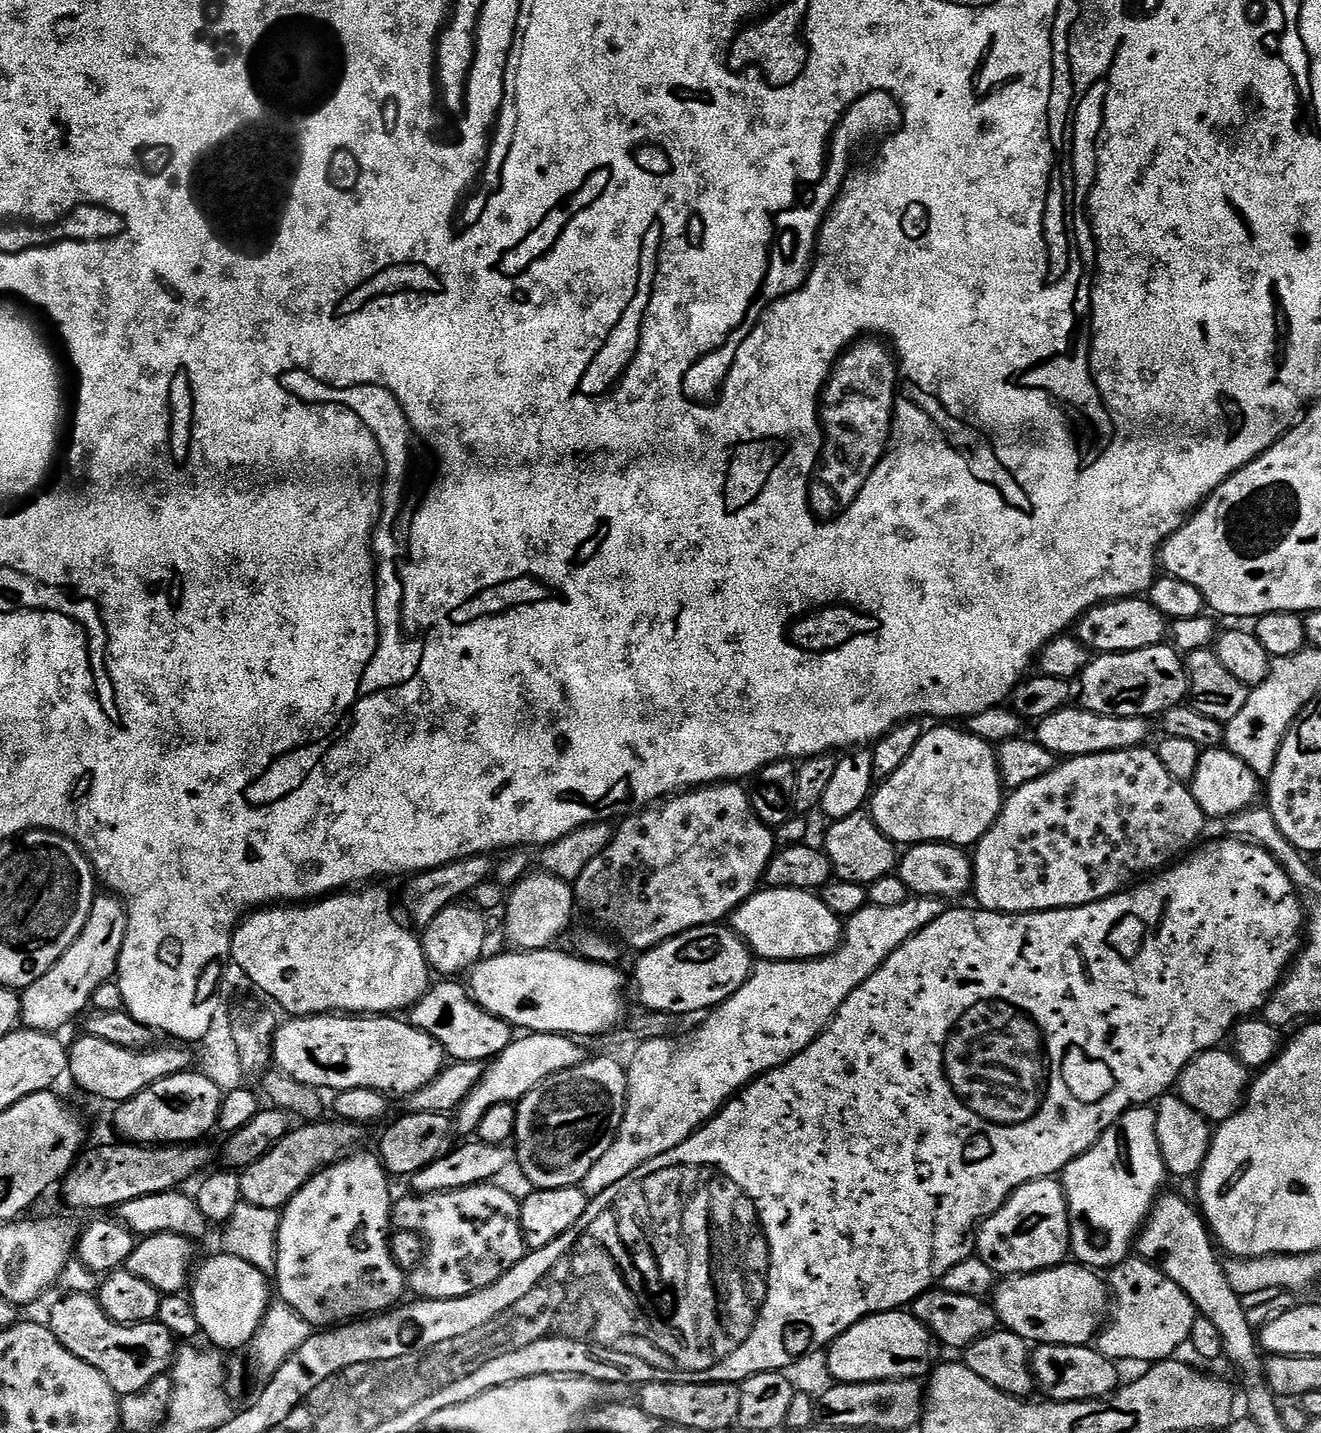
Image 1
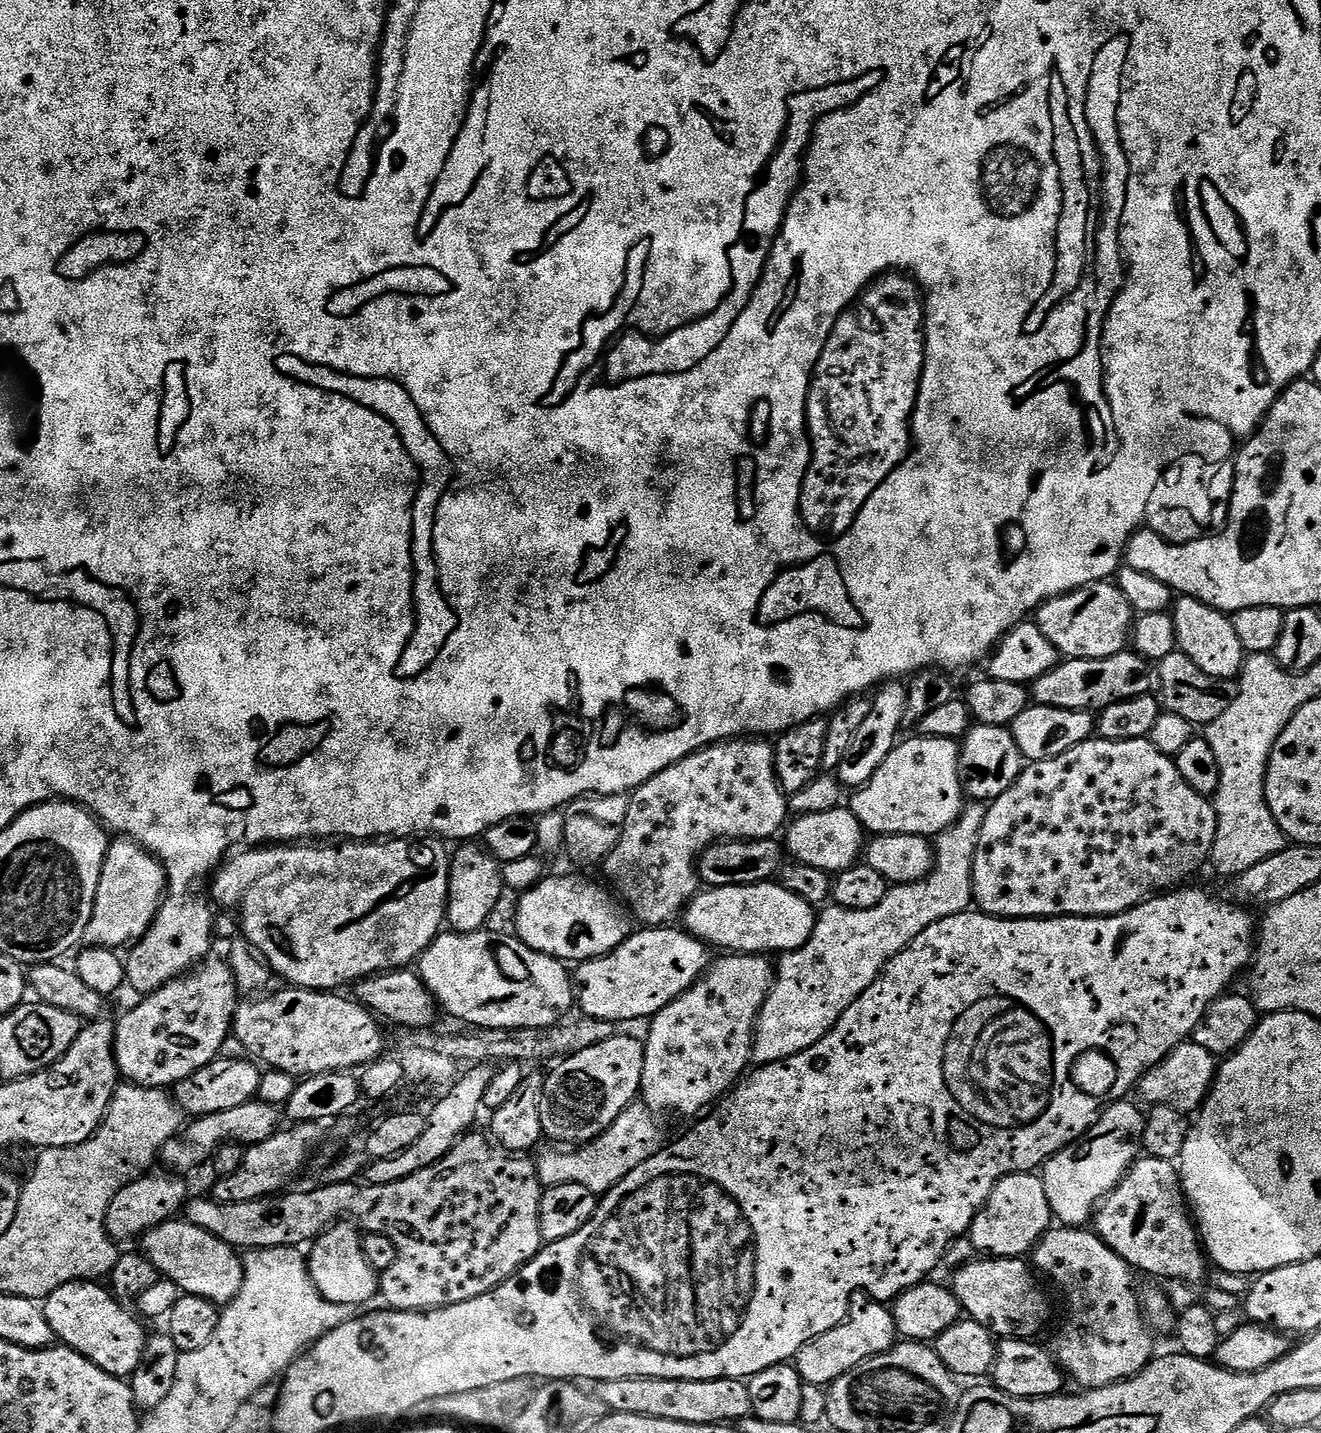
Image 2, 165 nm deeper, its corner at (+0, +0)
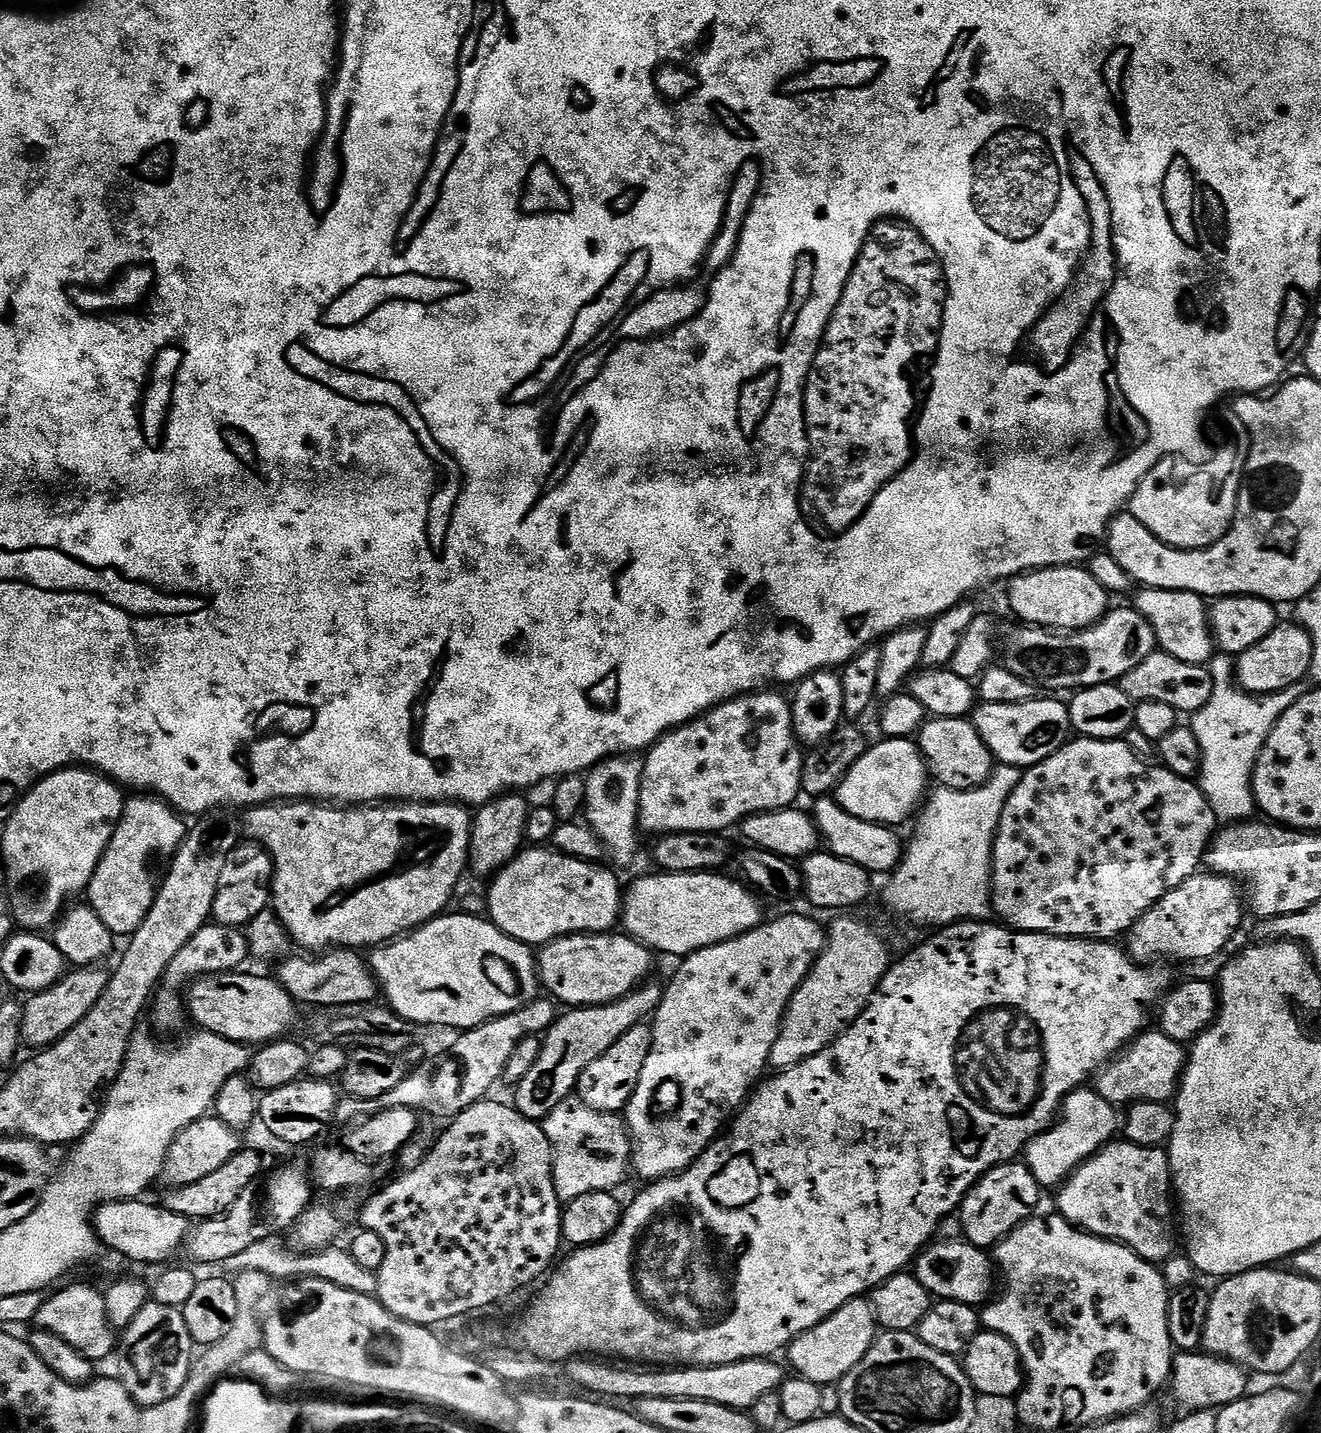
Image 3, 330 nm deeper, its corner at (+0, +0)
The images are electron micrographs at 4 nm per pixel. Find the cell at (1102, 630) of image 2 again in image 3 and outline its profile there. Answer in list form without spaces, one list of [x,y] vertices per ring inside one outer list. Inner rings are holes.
[[[1064,564],[1061,568],[1035,568],[1033,572],[1012,577],[1007,588],[1008,604],[1020,619],[1017,621],[1061,634],[1094,626],[1110,610],[1110,593],[1098,586],[1094,574],[1084,566]]]

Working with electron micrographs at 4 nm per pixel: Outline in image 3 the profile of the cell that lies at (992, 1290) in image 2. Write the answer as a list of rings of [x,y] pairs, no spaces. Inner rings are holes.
[[[963,1239],[933,1243],[914,1261],[916,1279],[933,1297],[973,1306],[983,1305],[993,1295],[992,1272],[994,1273],[994,1264],[989,1253],[983,1248],[975,1248]]]

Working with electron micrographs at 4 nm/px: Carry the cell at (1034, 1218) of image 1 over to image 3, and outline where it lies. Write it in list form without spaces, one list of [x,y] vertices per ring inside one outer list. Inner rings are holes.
[[[1009,1162],[1000,1164],[996,1168],[991,1168],[991,1170],[964,1195],[963,1200],[960,1201],[958,1215],[964,1227],[963,1239],[967,1241],[967,1243],[975,1246],[975,1248],[991,1249],[993,1246],[999,1244],[1004,1237],[1009,1236],[1019,1224],[1024,1223],[1025,1220],[1032,1219],[1034,1213],[1039,1209],[1036,1207],[1040,1204],[1040,1195],[1042,1195],[1040,1183],[1034,1178],[1034,1174],[1029,1170],[1027,1163]]]

